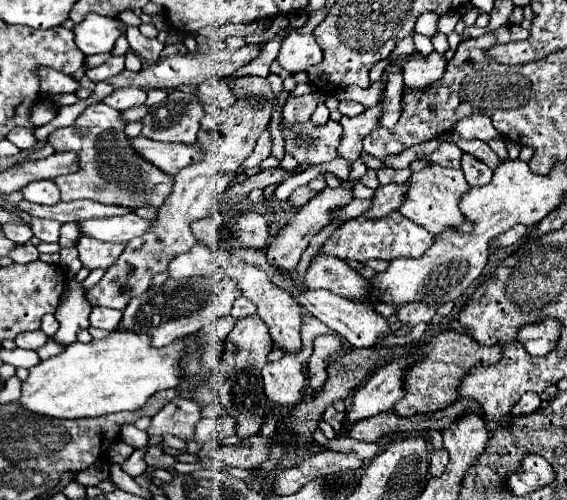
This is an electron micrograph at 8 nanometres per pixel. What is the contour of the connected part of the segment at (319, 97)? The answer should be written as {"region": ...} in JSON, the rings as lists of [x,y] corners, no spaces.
{"region":[[[313,91],[303,97],[287,97],[287,103],[283,107],[283,121],[287,127],[293,127],[297,123],[309,121],[311,113],[319,103],[325,103],[325,95],[319,91]]]}

